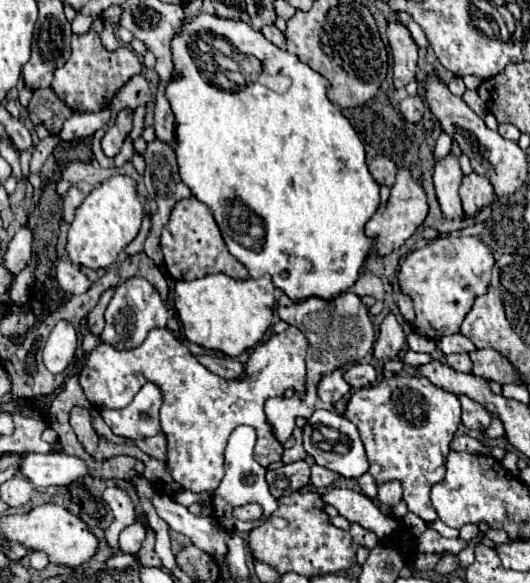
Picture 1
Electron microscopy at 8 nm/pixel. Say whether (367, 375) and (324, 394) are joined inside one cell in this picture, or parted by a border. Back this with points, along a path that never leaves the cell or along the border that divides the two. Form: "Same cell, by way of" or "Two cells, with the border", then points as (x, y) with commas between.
Two cells, with the border (343, 369), (344, 378), (346, 379), (346, 382), (351, 386), (351, 389)

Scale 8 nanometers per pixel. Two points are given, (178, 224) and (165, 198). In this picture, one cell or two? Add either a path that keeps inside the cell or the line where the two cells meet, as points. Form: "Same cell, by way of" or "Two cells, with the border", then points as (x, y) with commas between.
Two cells, with the border (163, 269), (165, 263), (161, 249), (162, 230), (166, 227), (174, 206), (180, 200), (191, 198), (193, 195)

